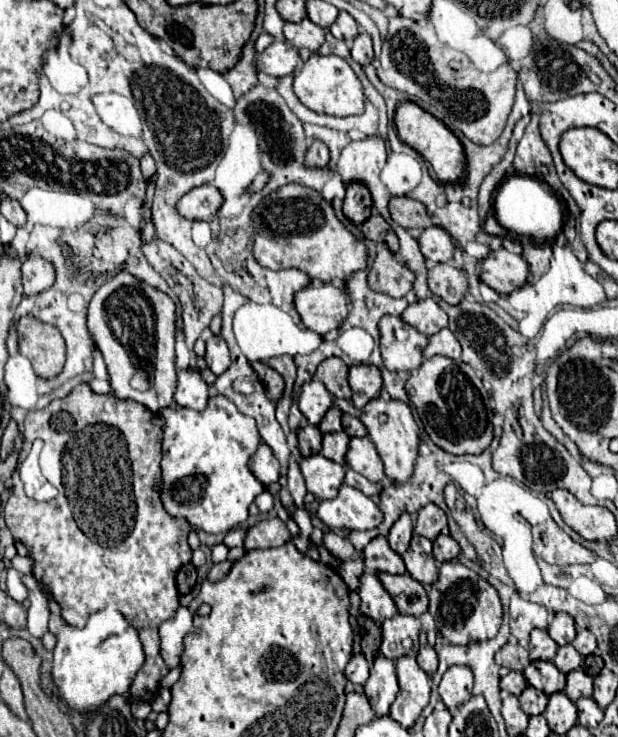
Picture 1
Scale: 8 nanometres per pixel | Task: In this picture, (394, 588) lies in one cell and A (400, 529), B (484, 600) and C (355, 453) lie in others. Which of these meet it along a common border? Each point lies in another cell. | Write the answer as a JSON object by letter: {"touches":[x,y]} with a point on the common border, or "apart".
{"A":"apart","B":{"touches":[428,601]},"C":"apart"}

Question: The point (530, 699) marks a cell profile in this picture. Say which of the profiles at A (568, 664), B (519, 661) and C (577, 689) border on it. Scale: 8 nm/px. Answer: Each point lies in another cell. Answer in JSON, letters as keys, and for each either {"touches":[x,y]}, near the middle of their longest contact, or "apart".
{"A":"apart","B":"apart","C":"apart"}

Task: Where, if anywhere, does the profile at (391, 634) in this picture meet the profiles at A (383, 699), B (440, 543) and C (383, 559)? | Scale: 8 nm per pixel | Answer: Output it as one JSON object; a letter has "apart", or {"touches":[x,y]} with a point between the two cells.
{"A":{"touches":[387,657]},"B":"apart","C":"apart"}

